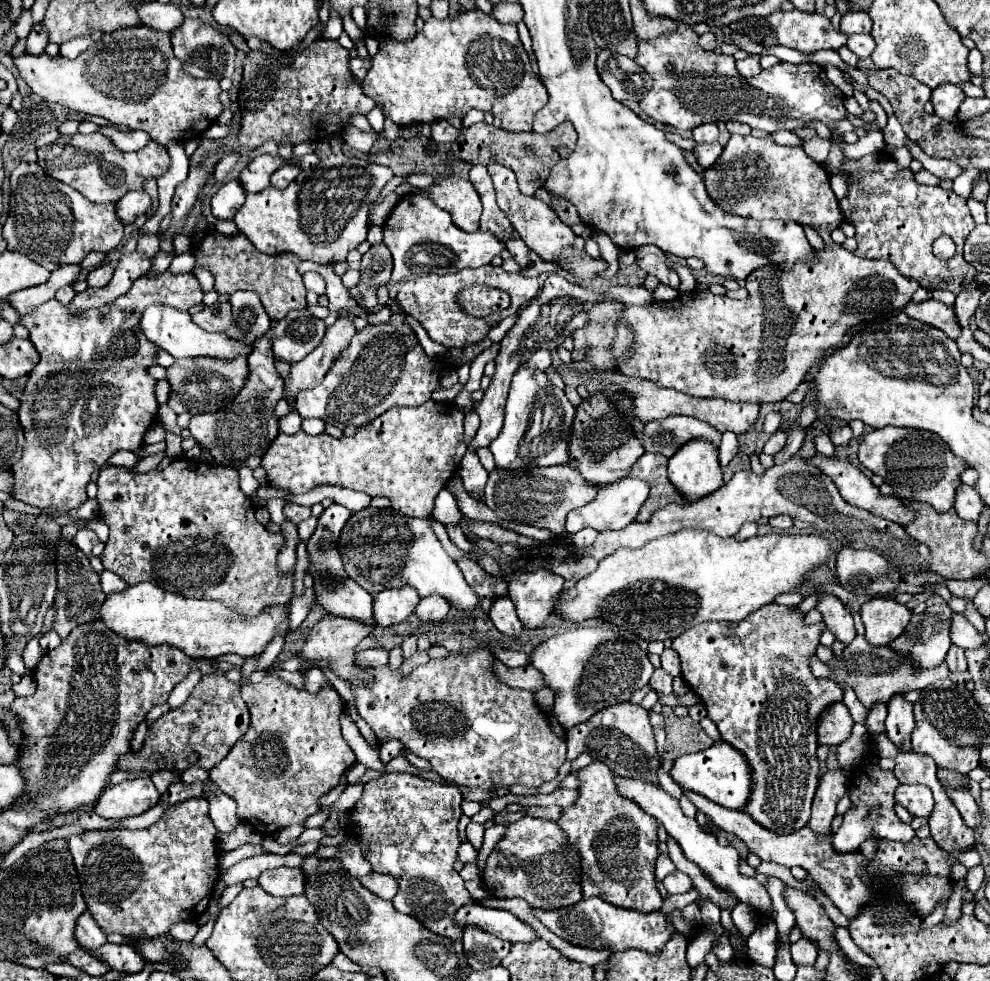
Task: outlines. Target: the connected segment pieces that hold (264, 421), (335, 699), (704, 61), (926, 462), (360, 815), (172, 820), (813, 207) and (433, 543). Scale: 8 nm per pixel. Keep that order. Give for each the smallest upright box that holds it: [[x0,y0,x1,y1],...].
[[190,331,284,469],[210,675,356,835],[634,23,846,133],[858,427,968,513],[350,773,472,941],[68,797,218,937],[704,135,844,231],[338,507,480,611]]

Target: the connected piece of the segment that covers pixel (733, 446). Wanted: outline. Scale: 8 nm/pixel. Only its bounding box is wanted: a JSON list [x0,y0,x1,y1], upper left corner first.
[718,431,738,469]

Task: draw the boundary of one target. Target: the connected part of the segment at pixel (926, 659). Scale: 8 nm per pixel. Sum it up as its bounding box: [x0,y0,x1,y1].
[890,603,954,667]

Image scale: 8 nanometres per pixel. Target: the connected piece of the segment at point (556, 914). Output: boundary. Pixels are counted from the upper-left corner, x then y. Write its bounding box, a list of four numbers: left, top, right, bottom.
[532,897,676,953]

